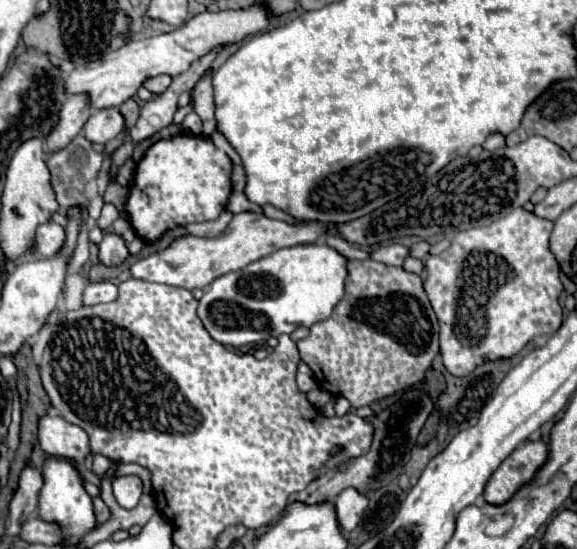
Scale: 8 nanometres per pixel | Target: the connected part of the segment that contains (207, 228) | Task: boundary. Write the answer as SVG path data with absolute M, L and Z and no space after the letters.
M224 211L216 221L204 221L204 223L192 223L192 225L186 225L186 231L190 235L196 235L196 237L218 237L226 225L230 223L230 217L232 213L230 211Z

